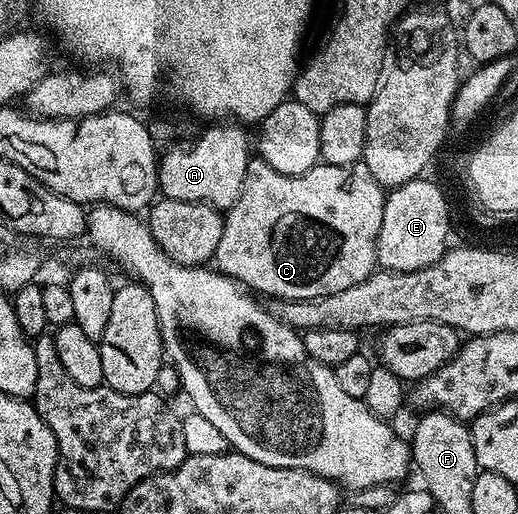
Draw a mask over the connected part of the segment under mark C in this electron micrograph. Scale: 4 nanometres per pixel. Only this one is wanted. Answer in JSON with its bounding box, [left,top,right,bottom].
[215,158,386,300]

